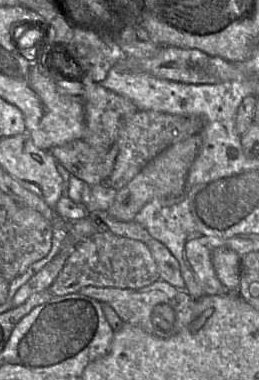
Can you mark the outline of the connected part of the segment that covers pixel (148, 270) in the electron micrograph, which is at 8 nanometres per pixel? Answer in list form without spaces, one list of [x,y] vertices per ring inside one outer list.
[[[99,231],[78,244],[49,287],[49,291],[53,296],[64,296],[79,293],[80,289],[88,286],[142,289],[157,280],[158,267],[146,244]]]

